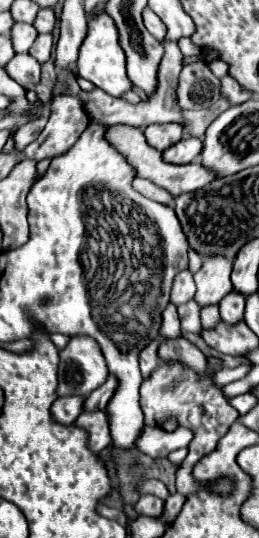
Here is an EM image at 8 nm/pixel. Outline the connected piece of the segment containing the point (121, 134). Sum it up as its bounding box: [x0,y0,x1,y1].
[108,124,218,196]

